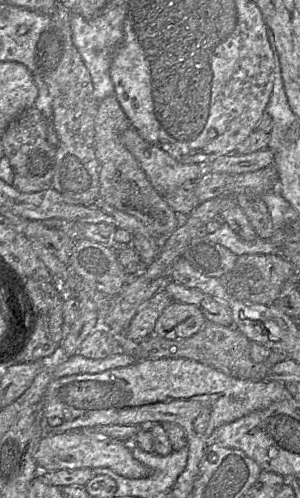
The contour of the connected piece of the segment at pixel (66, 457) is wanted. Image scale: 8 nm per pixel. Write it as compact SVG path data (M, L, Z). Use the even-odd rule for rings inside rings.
M81 429L64 433L45 433L39 442L34 457L41 472L104 467L132 479L145 478L151 473L149 466L133 457L129 443L103 438Z

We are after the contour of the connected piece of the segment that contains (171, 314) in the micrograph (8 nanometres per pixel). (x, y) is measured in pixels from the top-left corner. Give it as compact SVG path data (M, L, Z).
M172 301L156 320L153 334L168 340L186 339L205 323L203 313L195 305Z

